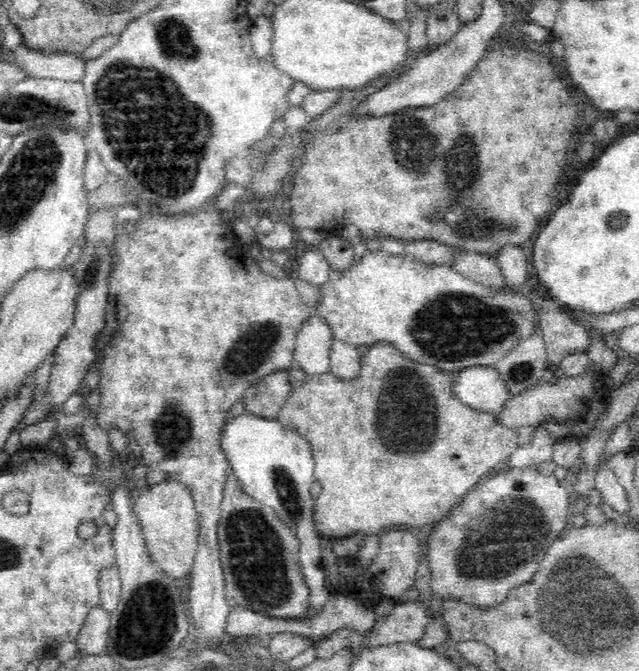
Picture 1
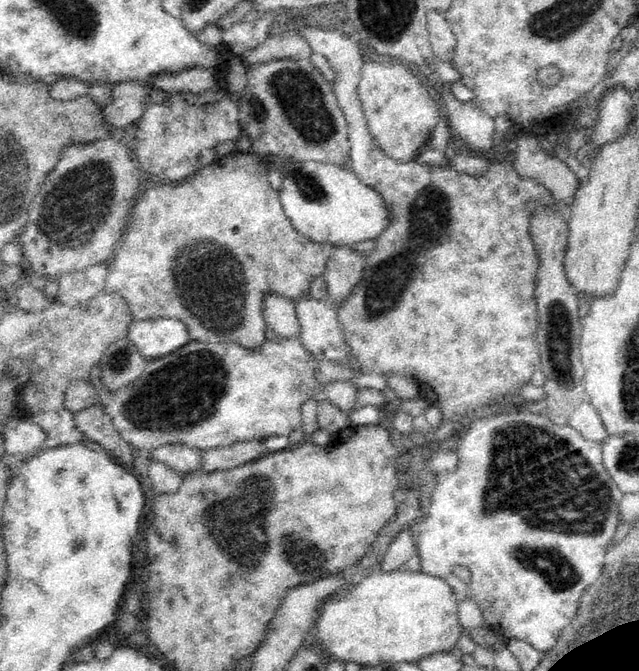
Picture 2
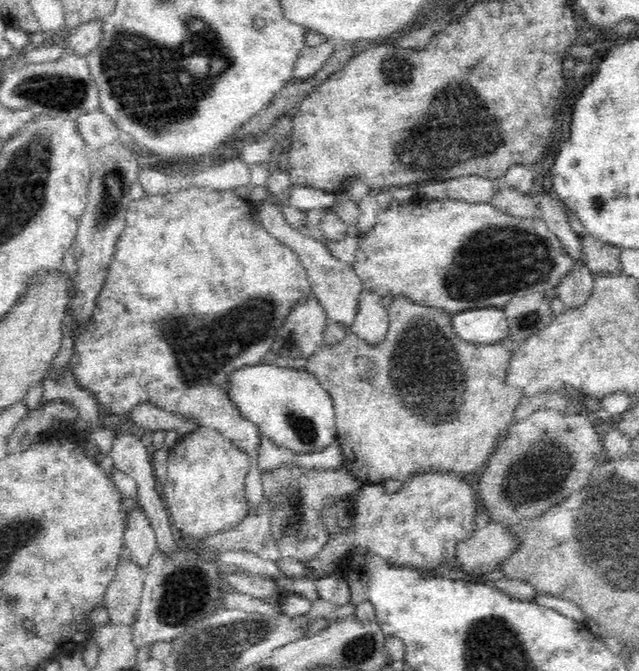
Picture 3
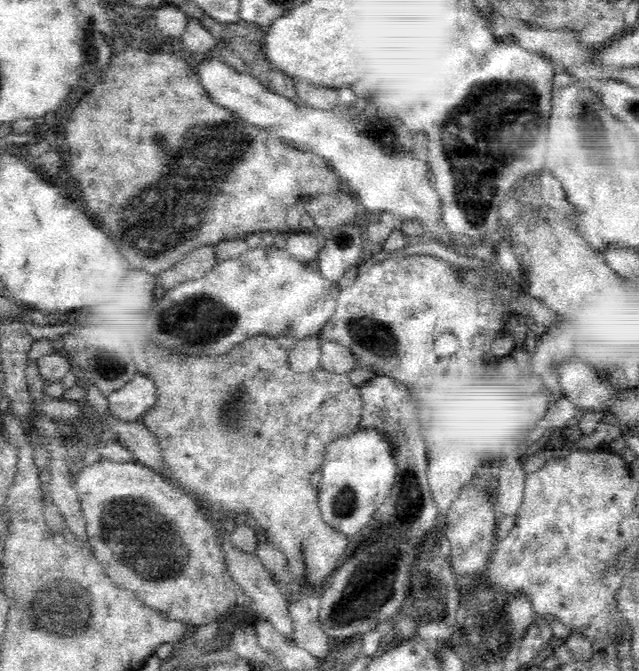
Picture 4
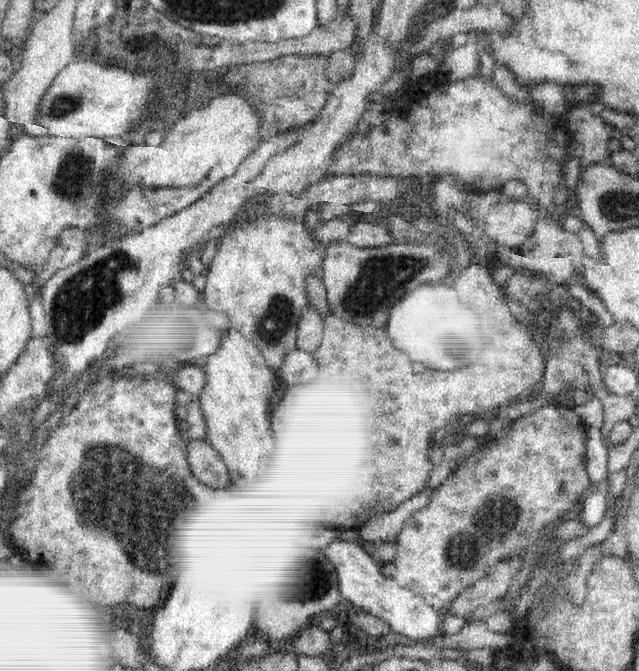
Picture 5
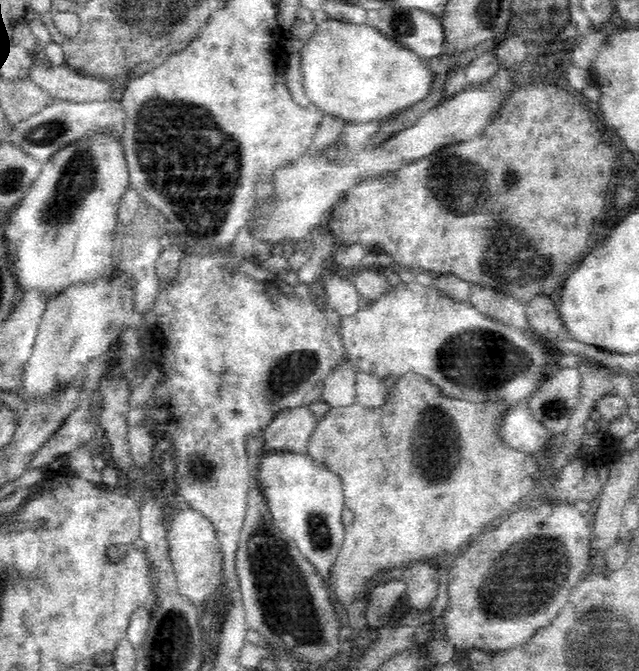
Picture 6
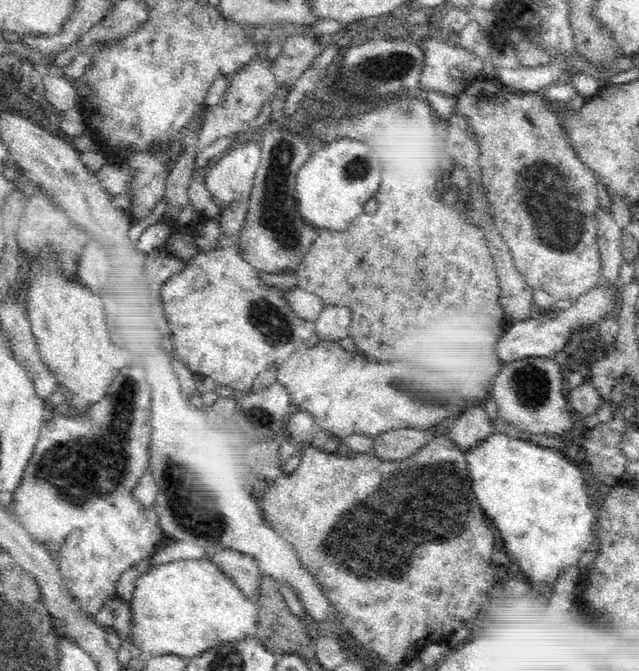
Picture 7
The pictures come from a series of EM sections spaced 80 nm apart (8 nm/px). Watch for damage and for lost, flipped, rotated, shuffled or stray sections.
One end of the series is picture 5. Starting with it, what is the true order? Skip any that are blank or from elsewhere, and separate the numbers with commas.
5, 7, 4, 6, 1, 2, 3

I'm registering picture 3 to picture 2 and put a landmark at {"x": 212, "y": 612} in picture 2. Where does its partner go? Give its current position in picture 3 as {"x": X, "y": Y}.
{"x": 507, "y": 45}

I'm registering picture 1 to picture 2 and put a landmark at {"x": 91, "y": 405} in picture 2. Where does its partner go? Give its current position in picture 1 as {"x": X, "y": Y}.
{"x": 558, "y": 346}

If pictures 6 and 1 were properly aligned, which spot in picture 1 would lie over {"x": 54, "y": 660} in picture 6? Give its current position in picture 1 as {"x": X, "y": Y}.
{"x": 31, "y": 635}

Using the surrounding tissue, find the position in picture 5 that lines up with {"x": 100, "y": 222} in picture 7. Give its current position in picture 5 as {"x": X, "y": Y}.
{"x": 338, "y": 123}

